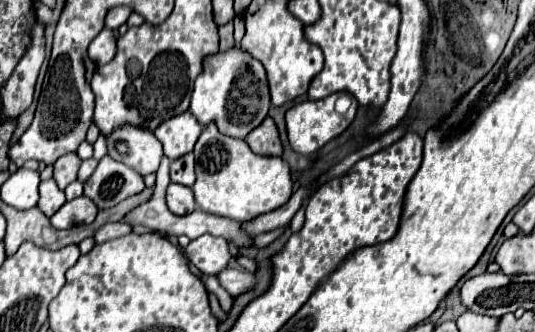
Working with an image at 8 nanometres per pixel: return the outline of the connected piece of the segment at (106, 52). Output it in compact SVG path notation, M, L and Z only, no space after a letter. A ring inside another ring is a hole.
M103 29L95 39L93 43L89 45L89 57L97 63L97 65L105 65L109 63L115 53L117 53L117 45L115 45L115 33L111 29Z

